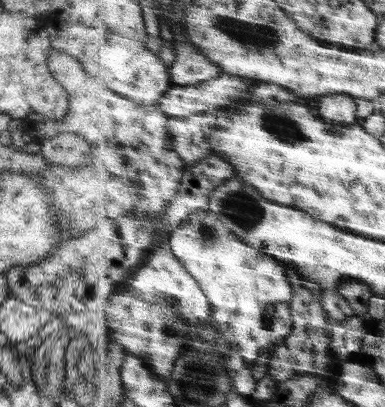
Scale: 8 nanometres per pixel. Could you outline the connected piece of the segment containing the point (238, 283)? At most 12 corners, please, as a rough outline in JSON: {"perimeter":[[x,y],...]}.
{"perimeter":[[207,208],[170,248],[218,331],[254,362],[292,334],[280,259]]}

